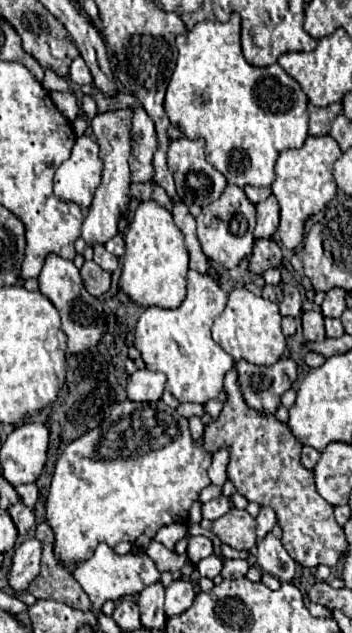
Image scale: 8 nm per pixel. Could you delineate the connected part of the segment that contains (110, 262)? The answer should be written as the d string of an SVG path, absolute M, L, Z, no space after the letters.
M95 246L95 256L93 256L93 260L95 260L105 272L115 272L115 270L119 268L117 256L109 254L109 252L105 250L105 246Z

